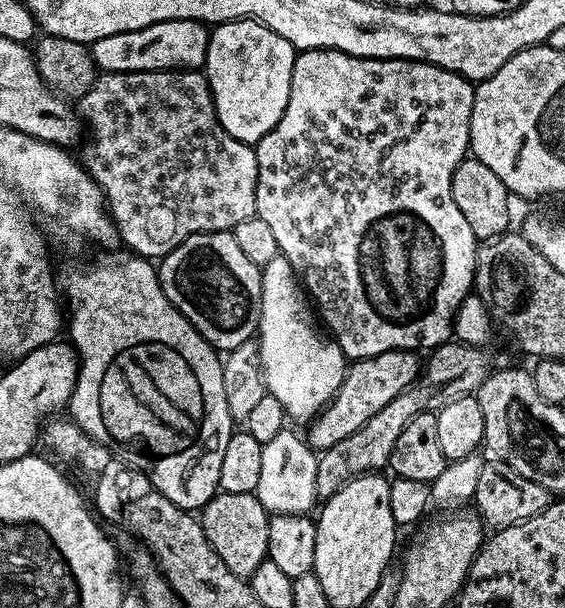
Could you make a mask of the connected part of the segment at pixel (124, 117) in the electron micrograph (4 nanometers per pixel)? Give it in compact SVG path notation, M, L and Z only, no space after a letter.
M156 69L142 73L101 73L92 87L79 98L79 116L87 126L87 140L85 150L79 153L79 160L85 170L95 179L95 183L103 191L107 212L113 218L117 227L120 244L125 244L126 250L136 256L150 259L160 259L179 243L183 243L196 233L223 233L231 231L243 219L254 216L257 212L255 191L257 190L257 150L252 145L243 143L231 135L219 123L213 96L209 90L209 81L201 71L174 71L171 69Z

